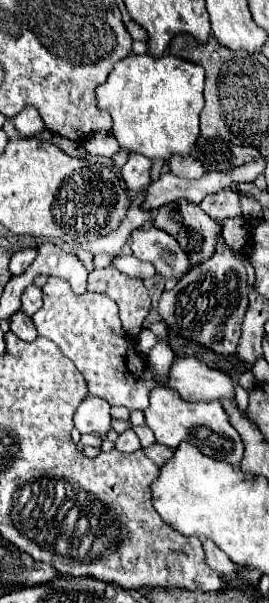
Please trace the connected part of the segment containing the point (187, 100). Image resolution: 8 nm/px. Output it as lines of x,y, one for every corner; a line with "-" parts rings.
129,54
125,60
117,62
107,80
97,86
97,106
111,114
113,128
111,134
121,148
147,156
151,162
169,162
171,156
187,156
195,146
199,136
199,116
203,108
203,68
199,64
165,54
161,58
151,58
147,54

